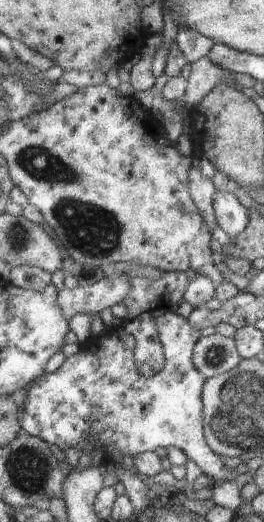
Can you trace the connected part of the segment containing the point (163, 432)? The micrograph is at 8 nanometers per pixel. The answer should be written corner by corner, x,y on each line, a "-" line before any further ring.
174,309
161,314
155,320
155,326
167,360
163,371
151,378
141,376
135,364
136,338
126,332
122,325
115,326
99,336
91,336
76,354
67,357
67,362
59,370
46,371
29,388
20,420
23,431
33,437
43,438
58,452
65,446
70,446
81,450
82,454
88,454
86,450
93,448
92,450
98,454
97,459
94,459
95,462
106,459
110,464
120,461
121,455
124,454
130,454
135,458
142,452
173,446
186,452
187,456
207,477
212,478
215,484
237,482
239,478
245,481
248,476
239,476
235,468
229,470
223,466
225,457
220,456
219,452
215,452
209,446
205,436
203,391
207,379
194,364
195,345
203,338
199,328
193,328
189,320
177,315

